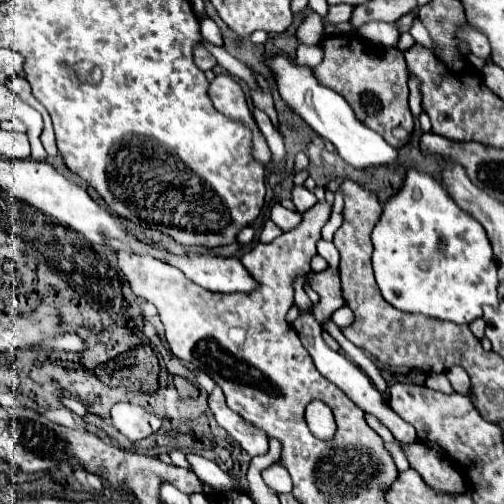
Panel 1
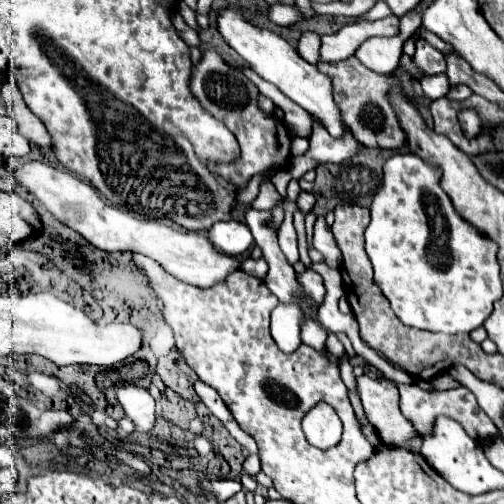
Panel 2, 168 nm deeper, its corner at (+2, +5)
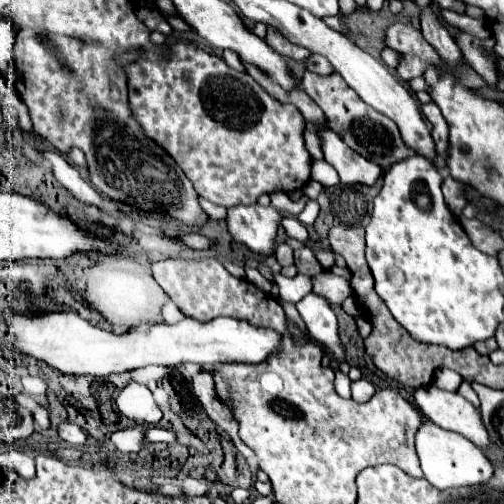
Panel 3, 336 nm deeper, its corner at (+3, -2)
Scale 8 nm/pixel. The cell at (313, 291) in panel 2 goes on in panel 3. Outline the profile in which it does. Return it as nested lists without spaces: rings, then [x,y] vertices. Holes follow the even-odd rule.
[[[309,293],[299,303],[297,309],[311,333],[311,337],[335,353],[337,359],[343,359],[343,349],[337,337],[337,317],[327,301],[323,301],[319,295]]]

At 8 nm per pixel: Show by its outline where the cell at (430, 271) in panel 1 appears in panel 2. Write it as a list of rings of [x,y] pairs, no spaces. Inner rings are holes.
[[[396,154],[384,164],[382,188],[370,206],[372,220],[366,228],[366,254],[374,266],[374,282],[388,298],[394,314],[408,326],[468,334],[484,324],[492,312],[492,304],[502,296],[500,266],[496,260],[496,242],[472,228],[454,208],[450,196],[438,186],[438,172],[414,154]]]

